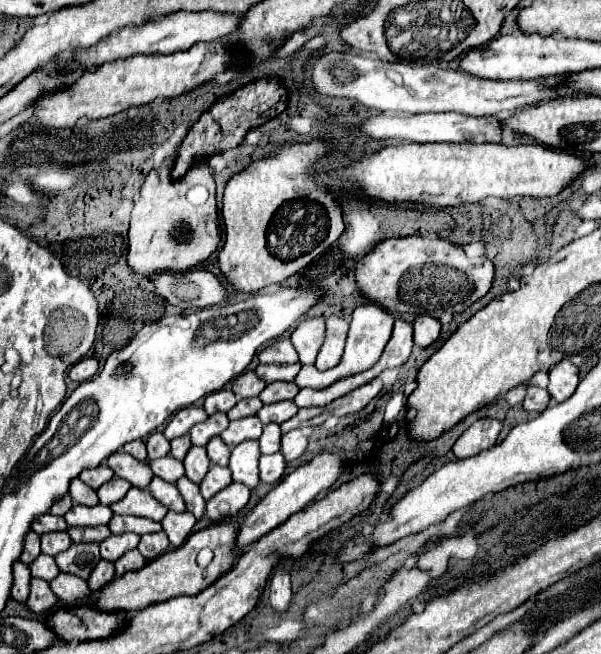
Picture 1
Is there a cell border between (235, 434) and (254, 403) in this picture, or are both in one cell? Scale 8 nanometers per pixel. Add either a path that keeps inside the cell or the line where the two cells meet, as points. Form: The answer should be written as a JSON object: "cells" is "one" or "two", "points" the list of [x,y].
{"cells":"two","points":[[230,421],[240,420],[241,418],[246,418],[247,416],[257,415]]}

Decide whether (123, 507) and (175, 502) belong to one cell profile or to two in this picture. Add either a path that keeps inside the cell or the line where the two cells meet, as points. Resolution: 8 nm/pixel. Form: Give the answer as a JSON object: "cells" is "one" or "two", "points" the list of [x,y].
{"cells":"two","points":[[148,489],[149,492],[151,492],[151,494],[161,504],[163,504],[163,506],[166,506],[170,511]]}

